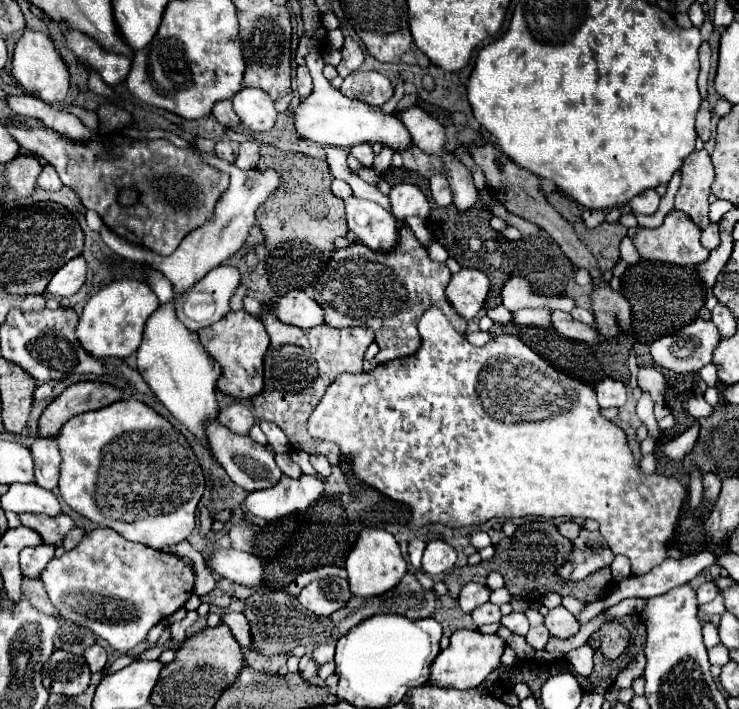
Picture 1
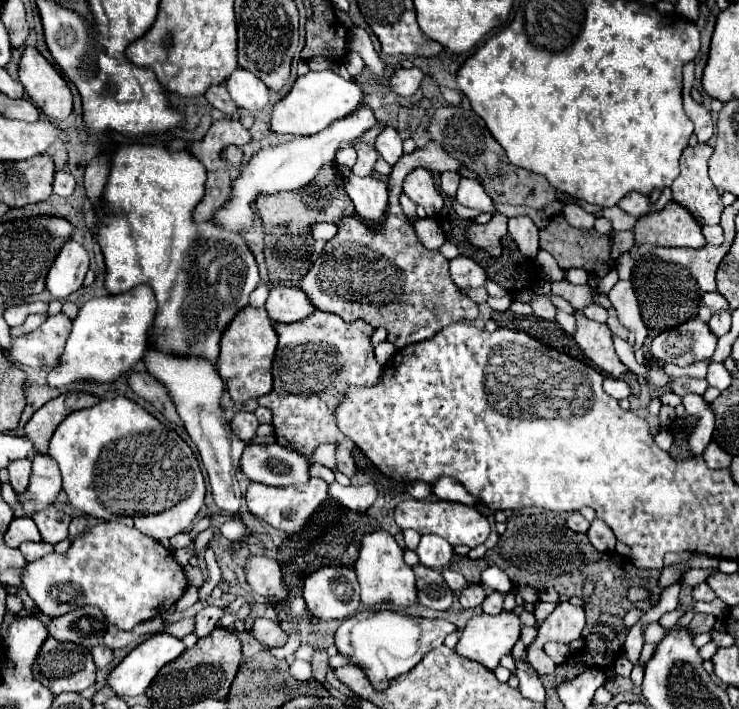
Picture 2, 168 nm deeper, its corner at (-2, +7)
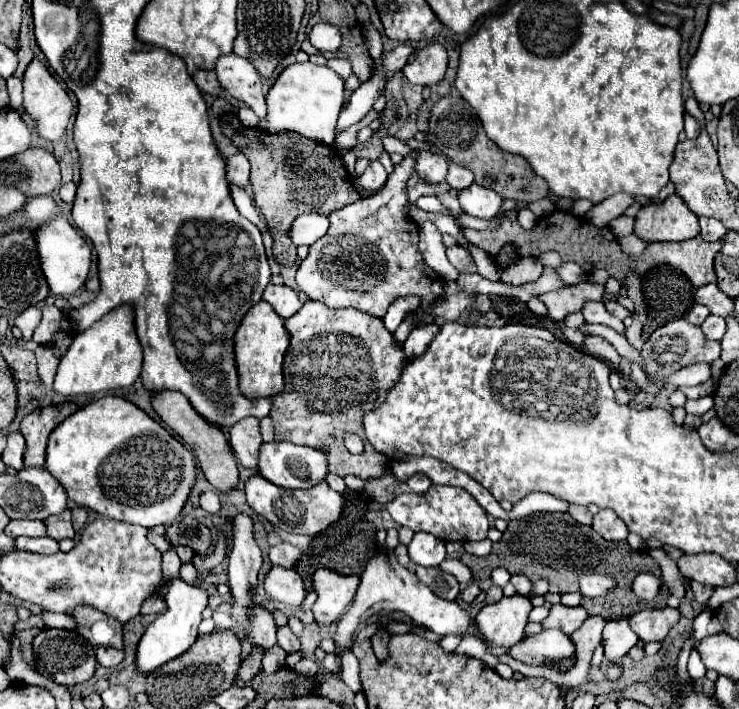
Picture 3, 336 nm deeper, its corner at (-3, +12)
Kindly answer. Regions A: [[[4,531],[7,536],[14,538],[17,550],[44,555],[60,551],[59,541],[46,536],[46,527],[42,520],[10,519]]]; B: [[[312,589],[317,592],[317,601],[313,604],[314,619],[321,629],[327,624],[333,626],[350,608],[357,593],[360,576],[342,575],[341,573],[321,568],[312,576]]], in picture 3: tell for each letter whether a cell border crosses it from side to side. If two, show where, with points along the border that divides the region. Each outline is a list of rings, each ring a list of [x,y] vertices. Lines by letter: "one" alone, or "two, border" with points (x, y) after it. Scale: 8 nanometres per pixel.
A: two, border (45, 536), (19, 536), (14, 539)
B: one

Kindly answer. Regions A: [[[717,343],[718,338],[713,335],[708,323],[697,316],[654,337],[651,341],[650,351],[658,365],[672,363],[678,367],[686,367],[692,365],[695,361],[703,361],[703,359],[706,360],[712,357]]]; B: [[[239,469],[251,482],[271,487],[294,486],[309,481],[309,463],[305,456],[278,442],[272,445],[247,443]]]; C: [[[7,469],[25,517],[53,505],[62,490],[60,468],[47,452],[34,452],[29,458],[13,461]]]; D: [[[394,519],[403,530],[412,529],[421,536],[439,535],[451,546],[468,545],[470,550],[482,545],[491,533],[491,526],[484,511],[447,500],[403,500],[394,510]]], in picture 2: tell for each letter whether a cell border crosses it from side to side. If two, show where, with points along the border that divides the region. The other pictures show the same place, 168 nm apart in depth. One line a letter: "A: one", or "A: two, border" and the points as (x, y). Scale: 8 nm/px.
A: one
B: one
C: two, border (30, 457), (29, 483), (17, 494)
D: one

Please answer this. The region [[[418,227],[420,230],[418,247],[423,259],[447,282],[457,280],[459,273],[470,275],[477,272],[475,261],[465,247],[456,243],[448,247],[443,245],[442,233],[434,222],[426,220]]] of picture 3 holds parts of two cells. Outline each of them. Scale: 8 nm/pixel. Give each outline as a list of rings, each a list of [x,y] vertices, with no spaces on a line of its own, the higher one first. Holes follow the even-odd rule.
[[[426,220],[418,227],[420,230],[418,247],[426,264],[432,270],[437,271],[447,282],[457,280],[460,272],[449,262],[446,256],[446,246],[442,242],[442,233],[439,232],[436,224]]]
[[[459,244],[446,247],[446,256],[456,270],[464,274],[473,274],[477,272],[477,266],[470,252]]]

